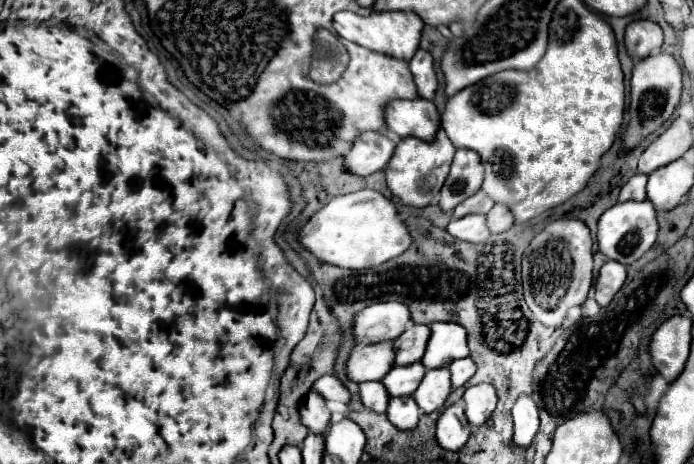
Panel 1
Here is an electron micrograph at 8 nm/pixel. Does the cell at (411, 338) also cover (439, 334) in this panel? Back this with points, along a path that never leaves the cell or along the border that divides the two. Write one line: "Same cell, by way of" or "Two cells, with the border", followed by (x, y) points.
Two cells, with the border (421, 361), (424, 356), (425, 348), (428, 344), (428, 326)

